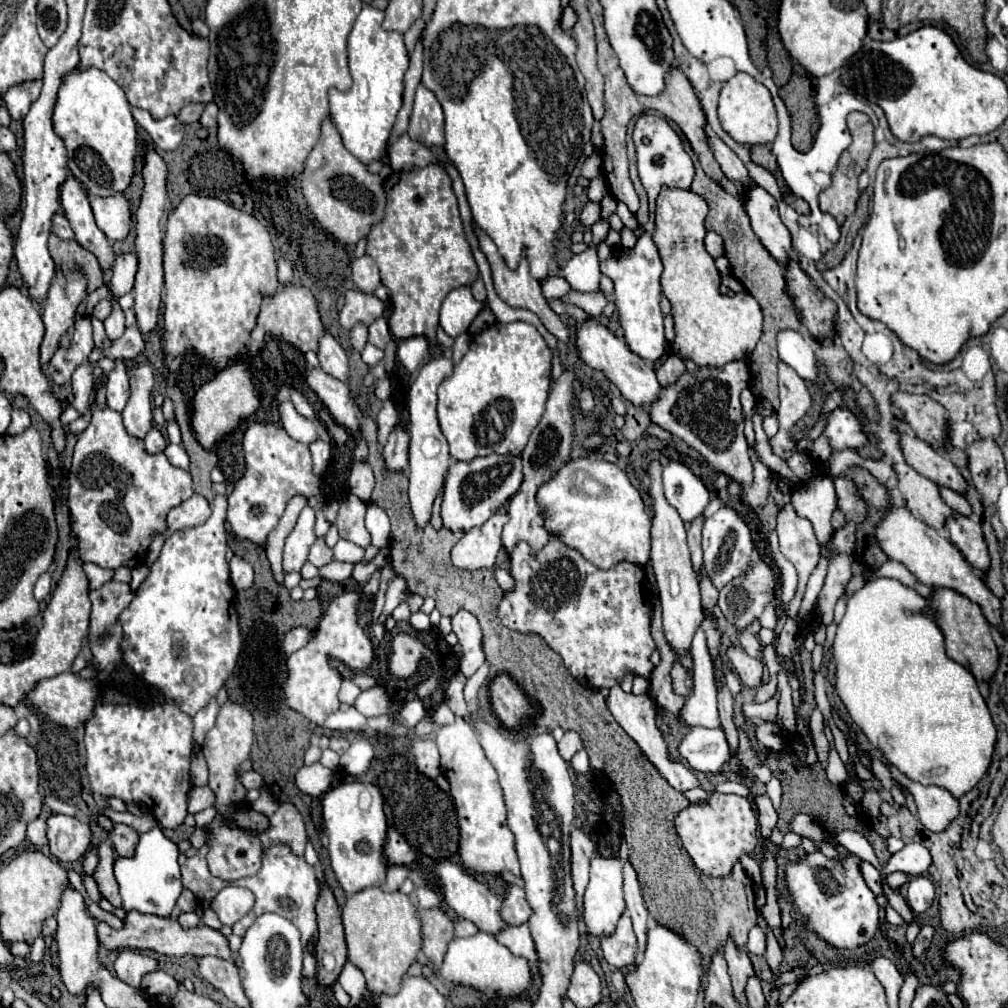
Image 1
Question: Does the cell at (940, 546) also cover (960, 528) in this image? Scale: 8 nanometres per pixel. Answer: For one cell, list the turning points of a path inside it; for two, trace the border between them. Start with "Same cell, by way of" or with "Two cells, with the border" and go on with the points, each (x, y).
Two cells, with the border (947, 535), (949, 540), (952, 540), (952, 543), (966, 557), (968, 563), (974, 569), (981, 572), (982, 575)

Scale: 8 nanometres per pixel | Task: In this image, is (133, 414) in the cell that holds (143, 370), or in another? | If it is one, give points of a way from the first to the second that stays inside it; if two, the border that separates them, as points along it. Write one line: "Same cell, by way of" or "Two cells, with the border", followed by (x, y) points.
Same cell, by way of (140, 393)

